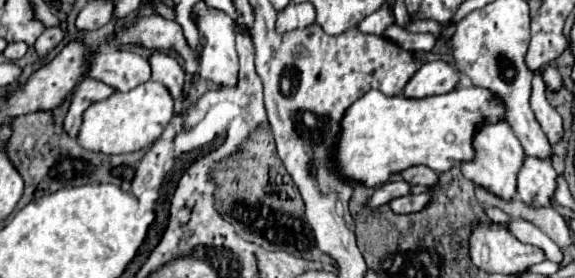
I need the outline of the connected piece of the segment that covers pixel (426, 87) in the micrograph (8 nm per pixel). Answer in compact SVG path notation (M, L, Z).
M437 60L425 62L405 84L405 98L427 98L431 94L447 94L447 90L455 90L459 86L459 74L451 68L451 64Z

